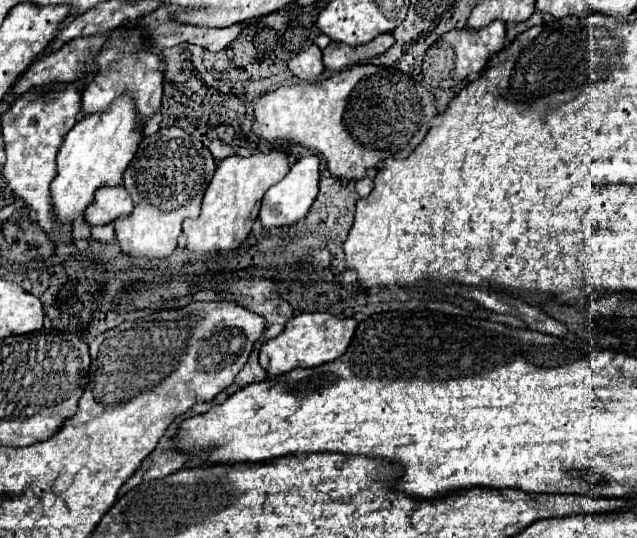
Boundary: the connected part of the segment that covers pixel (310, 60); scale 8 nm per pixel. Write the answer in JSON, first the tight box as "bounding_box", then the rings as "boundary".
{"bounding_box":[288,45,324,81],"boundary":[[[310,45],[308,49],[300,51],[296,57],[290,59],[288,67],[296,77],[300,77],[304,81],[316,81],[320,77],[320,73],[324,71],[320,47],[318,45]]]}

